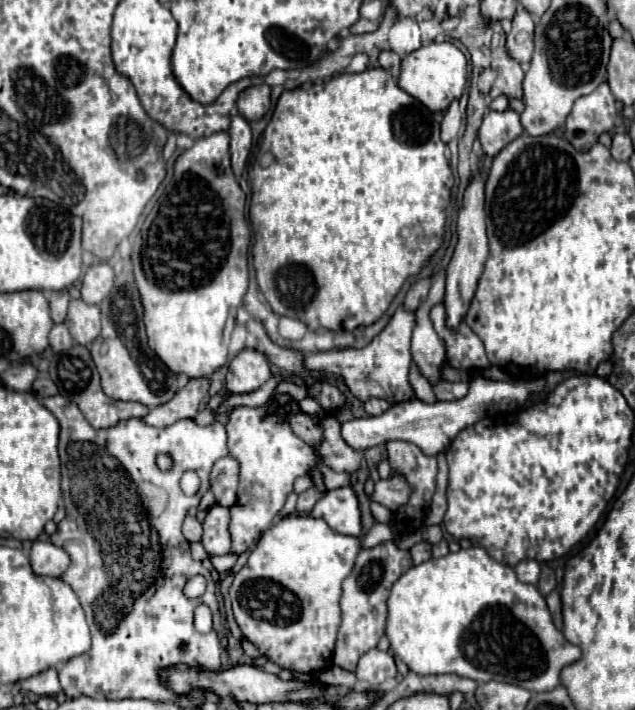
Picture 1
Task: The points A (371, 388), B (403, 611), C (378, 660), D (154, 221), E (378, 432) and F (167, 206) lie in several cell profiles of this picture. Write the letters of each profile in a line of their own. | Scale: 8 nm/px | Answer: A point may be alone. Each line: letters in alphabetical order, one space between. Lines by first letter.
A
B
C
D F
E

